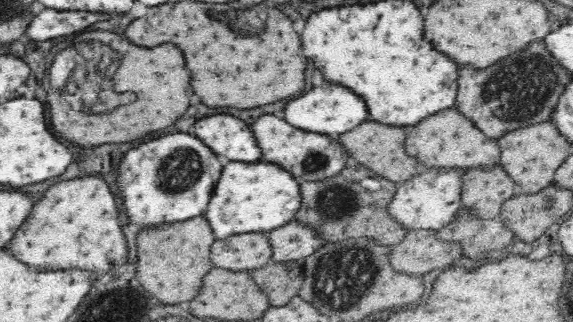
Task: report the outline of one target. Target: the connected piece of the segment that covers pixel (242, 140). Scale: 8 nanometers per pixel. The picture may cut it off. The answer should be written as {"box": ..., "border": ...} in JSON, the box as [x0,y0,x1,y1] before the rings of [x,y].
{"box":[195,115,259,161],"border":[[[209,115],[195,125],[195,137],[199,137],[211,151],[229,161],[259,161],[259,147],[251,129],[231,115]]]}

